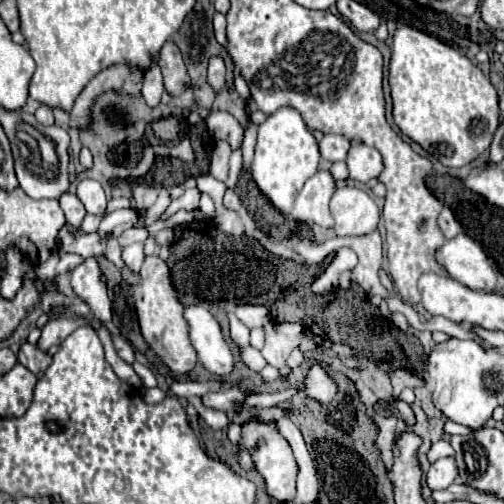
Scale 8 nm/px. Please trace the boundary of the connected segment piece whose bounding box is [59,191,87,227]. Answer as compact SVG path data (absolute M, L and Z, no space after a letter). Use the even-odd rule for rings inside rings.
M67 191L65 195L61 195L59 203L61 203L61 209L63 209L65 217L67 217L67 223L71 223L73 227L79 227L79 225L81 225L81 219L83 219L83 215L85 215L87 211L85 211L83 203L77 199L77 195Z

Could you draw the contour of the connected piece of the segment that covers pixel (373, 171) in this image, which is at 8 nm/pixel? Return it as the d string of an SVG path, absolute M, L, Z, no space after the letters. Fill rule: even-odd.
M359 143L359 145L351 145L349 149L347 167L349 167L349 179L367 183L369 179L379 177L379 173L383 171L383 159L377 149Z

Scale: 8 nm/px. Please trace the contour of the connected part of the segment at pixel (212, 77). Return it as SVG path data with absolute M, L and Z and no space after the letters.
M217 55L209 59L209 83L215 91L219 91L225 85L225 65L223 65L223 59Z

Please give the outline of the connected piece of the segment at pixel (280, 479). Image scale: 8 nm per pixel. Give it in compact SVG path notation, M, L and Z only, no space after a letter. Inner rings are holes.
M249 421L243 425L243 443L249 449L255 449L253 461L257 471L263 475L267 483L267 493L275 497L277 501L291 501L295 497L295 475L297 475L297 465L293 459L293 453L287 445L287 441L277 433L275 423L261 423L261 421ZM263 439L265 443L257 447L257 441Z

